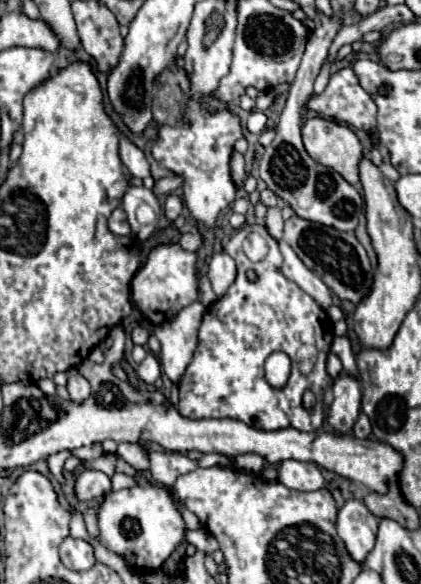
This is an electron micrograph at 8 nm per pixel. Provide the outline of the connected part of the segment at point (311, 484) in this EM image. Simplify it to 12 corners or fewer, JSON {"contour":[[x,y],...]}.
{"contour":[[283,460],[279,480],[291,490],[319,490],[323,474],[313,462]]}

